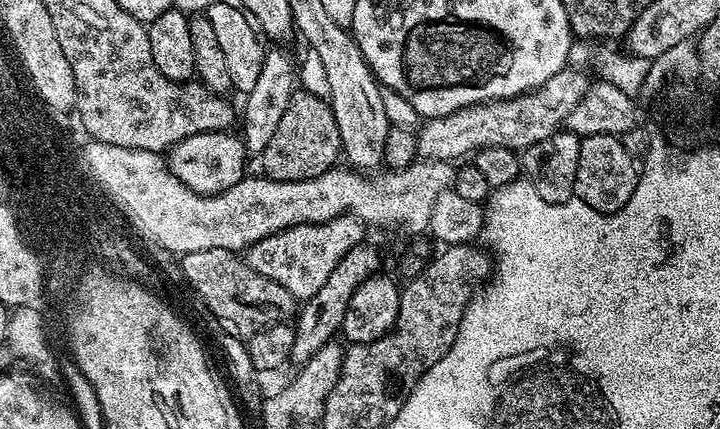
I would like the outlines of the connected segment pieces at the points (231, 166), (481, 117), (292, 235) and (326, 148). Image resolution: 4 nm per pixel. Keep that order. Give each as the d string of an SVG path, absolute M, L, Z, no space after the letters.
M235 131L193 132L177 139L167 153L168 169L190 190L203 196L213 196L222 190L230 190L239 180L244 179L246 153L244 141Z
M569 66L569 67L563 68L562 71L559 72L558 74L554 74L554 78L550 78L549 80L547 80L547 82L545 82L545 84L543 84L541 88L537 88L536 91L534 92L523 92L521 96L515 96L514 98L510 98L509 100L493 100L487 104L477 104L476 107L474 108L459 108L459 110L455 112L454 114L446 114L445 116L434 116L434 117L425 119L423 123L419 125L418 131L416 132L416 151L425 160L446 160L449 162L456 162L456 161L459 161L461 158L464 158L464 157L459 158L459 156L464 156L467 154L467 152L469 152L469 154L472 154L479 149L488 148L489 146L502 146L503 148L511 148L513 150L523 150L523 149L529 148L530 146L534 146L534 142L542 142L542 138L550 138L552 135L554 135L555 132L561 131L561 129L563 129L565 125L567 125L568 115L570 114L570 110L574 110L574 106L578 106L578 102L582 102L582 98L588 93L588 90L590 87L590 79L588 80L588 76L586 73L588 72L581 70L579 67Z
M347 214L335 216L333 220L327 220L321 224L299 224L293 228L270 234L266 238L248 245L246 259L251 268L258 270L258 274L266 274L266 278L278 282L278 286L286 286L286 290L290 290L290 294L296 297L297 301L303 302L314 294L318 294L318 290L322 290L326 278L330 278L330 270L334 270L334 266L338 266L338 262L342 258L346 258L346 254L350 254L350 250L354 250L354 246L362 243L360 228L362 229L362 221L356 216Z
M296 90L258 163L264 167L261 168L263 175L270 180L305 180L318 178L318 174L337 167L341 156L338 122L334 122L332 105L314 94Z

